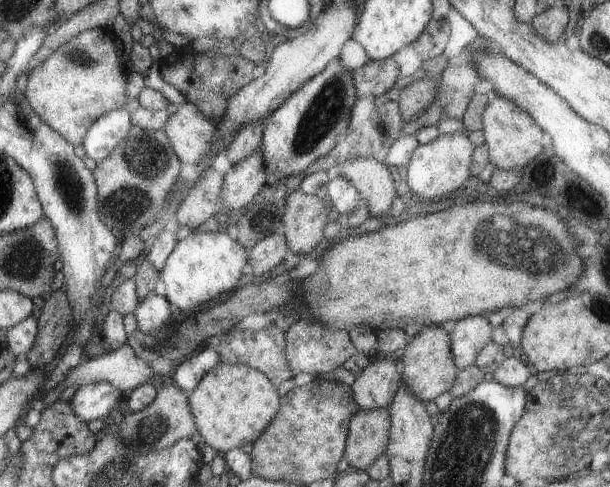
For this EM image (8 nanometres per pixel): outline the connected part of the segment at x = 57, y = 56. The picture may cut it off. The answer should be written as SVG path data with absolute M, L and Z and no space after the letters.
M89 28L60 45L34 67L27 78L30 108L63 139L77 146L102 115L125 107L127 73L117 56L112 28Z

